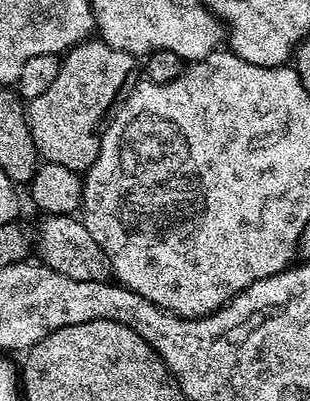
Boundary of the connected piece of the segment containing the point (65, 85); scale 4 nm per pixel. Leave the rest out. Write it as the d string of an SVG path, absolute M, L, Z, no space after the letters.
M87 39L61 58L58 74L48 91L25 102L32 143L36 143L43 162L60 163L60 167L68 167L79 175L85 174L92 163L96 163L104 122L127 88L126 80L134 69L134 61L135 54L120 51L101 39Z

